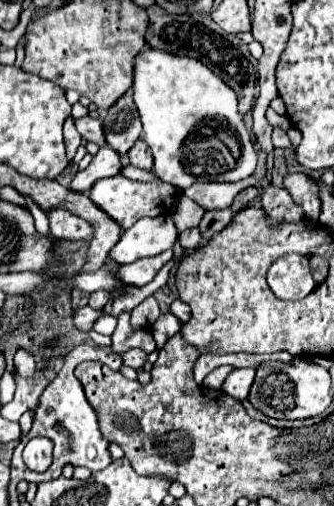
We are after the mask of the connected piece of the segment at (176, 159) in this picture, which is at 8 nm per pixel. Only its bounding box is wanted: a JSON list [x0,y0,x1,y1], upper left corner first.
[133,47,257,189]

